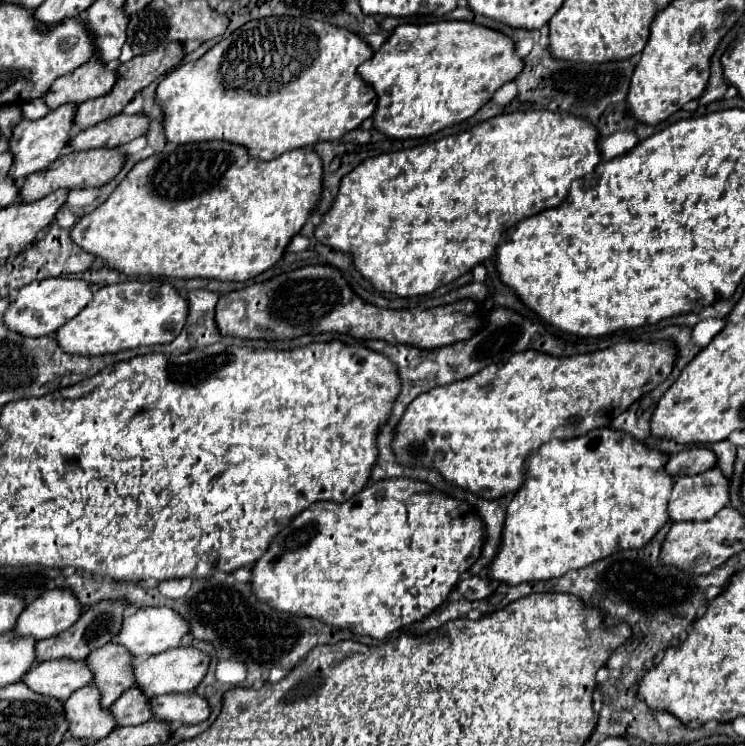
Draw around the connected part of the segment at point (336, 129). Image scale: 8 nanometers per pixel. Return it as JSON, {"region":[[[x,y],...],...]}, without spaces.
{"region":[[[264,17],[264,21],[250,21],[248,25],[242,25],[240,29],[236,29],[228,39],[222,39],[212,49],[208,49],[198,61],[186,63],[186,65],[180,65],[180,67],[172,69],[160,81],[156,99],[158,99],[158,103],[164,111],[166,139],[172,141],[172,143],[178,143],[178,145],[194,143],[194,141],[212,141],[212,139],[232,141],[232,143],[238,143],[238,145],[246,145],[252,157],[260,157],[264,161],[276,159],[282,153],[298,149],[298,147],[314,145],[314,143],[320,143],[320,141],[328,141],[328,139],[338,139],[338,137],[346,135],[348,131],[356,129],[364,119],[372,117],[372,113],[376,109],[376,91],[356,71],[358,65],[364,63],[366,59],[370,59],[372,55],[374,55],[374,49],[360,35],[356,35],[356,33],[344,29],[344,27],[330,25],[326,21],[316,21],[316,19],[308,19],[308,17]]]}

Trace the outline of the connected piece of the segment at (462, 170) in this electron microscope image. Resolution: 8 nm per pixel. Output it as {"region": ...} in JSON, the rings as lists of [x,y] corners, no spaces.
{"region":[[[514,111],[486,119],[472,129],[412,149],[384,153],[358,165],[340,183],[338,197],[316,229],[316,239],[354,255],[356,269],[382,293],[416,297],[452,283],[474,265],[492,259],[504,233],[518,221],[558,207],[574,179],[596,169],[602,161],[598,131],[590,121],[572,113]]]}

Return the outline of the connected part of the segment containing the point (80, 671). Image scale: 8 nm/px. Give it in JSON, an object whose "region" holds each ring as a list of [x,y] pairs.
{"region":[[[68,657],[56,661],[36,663],[24,677],[24,683],[36,693],[44,693],[66,701],[76,689],[92,683],[94,673],[86,661],[72,661]]]}

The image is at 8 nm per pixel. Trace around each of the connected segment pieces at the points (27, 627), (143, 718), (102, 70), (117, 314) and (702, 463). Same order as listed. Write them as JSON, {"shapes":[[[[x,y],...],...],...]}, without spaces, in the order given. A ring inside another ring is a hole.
{"shapes":[[[[52,589],[30,603],[14,631],[18,635],[32,635],[38,641],[58,635],[72,627],[82,613],[82,605],[72,589]]],[[[138,687],[128,689],[128,693],[124,693],[112,707],[110,707],[112,715],[116,717],[118,725],[140,725],[152,719],[152,707],[150,707],[150,699],[144,691],[140,691]]],[[[94,57],[84,67],[78,67],[76,71],[56,79],[44,101],[50,109],[56,109],[64,103],[84,103],[110,93],[114,83],[116,69],[106,67],[98,57]]],[[[132,279],[98,289],[94,301],[56,331],[56,339],[60,347],[72,355],[118,353],[142,345],[162,345],[174,341],[184,329],[186,317],[188,301],[170,283],[160,279]]],[[[694,447],[676,455],[670,455],[670,461],[666,465],[666,471],[674,477],[680,475],[696,475],[702,471],[708,471],[716,465],[716,455],[714,451],[706,447]]]]}

